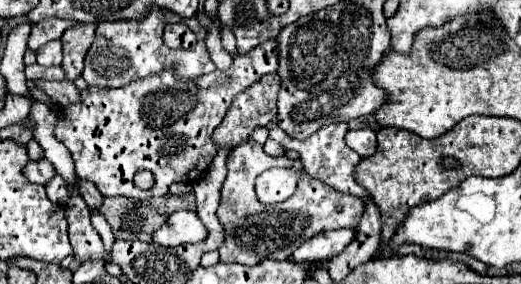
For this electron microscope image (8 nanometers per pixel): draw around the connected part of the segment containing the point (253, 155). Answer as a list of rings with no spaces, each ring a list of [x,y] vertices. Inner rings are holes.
[[[241,143],[233,149],[227,159],[227,179],[221,191],[221,203],[217,209],[217,217],[225,227],[225,243],[219,247],[223,263],[241,263],[241,265],[255,265],[261,259],[275,259],[285,261],[289,255],[307,239],[317,233],[341,227],[357,227],[363,215],[363,201],[355,195],[339,193],[327,187],[319,179],[311,179],[305,175],[303,165],[299,161],[283,157],[269,157],[259,143]],[[271,167],[289,167],[301,173],[297,183],[297,191],[283,203],[277,205],[263,205],[255,195],[255,177],[261,175],[265,169]]]

